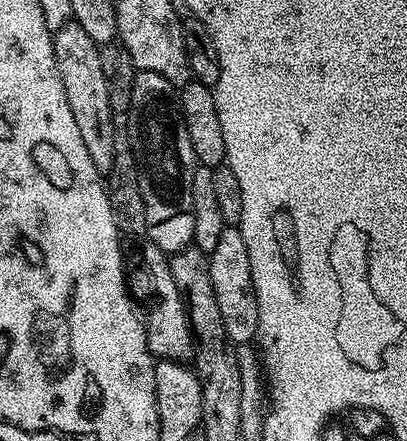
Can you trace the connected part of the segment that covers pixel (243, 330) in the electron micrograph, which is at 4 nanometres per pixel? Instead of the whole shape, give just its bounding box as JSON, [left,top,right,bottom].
[207,227,258,347]

